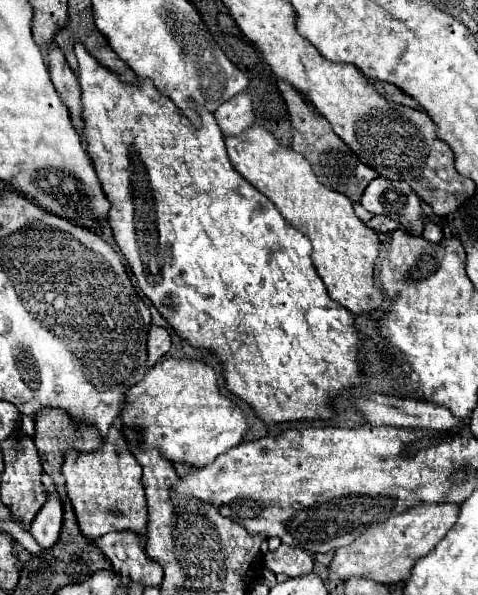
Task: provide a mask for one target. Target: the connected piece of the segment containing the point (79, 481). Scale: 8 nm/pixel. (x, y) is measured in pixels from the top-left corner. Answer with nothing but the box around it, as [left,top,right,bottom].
[63,427,147,539]

